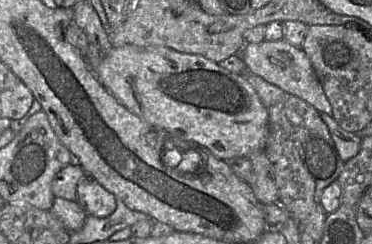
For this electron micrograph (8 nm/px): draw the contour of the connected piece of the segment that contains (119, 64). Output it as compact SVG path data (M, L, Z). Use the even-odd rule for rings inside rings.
M135 45L113 47L93 72L130 112L156 130L167 131L181 140L207 148L218 159L227 161L234 157L249 157L254 152L265 150L268 112L244 74L230 72L201 55L181 53L161 46Z

